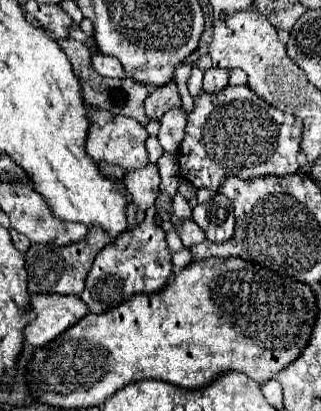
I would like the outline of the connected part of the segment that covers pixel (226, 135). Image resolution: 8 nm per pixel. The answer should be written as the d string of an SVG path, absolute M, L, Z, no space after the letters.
M226 87L222 93L202 93L194 99L194 111L188 115L184 127L184 139L178 151L180 175L194 187L208 187L218 191L226 177L240 177L244 181L266 175L288 175L298 171L298 153L302 139L302 121L292 113L282 113L272 105L266 105L254 95L250 87Z

